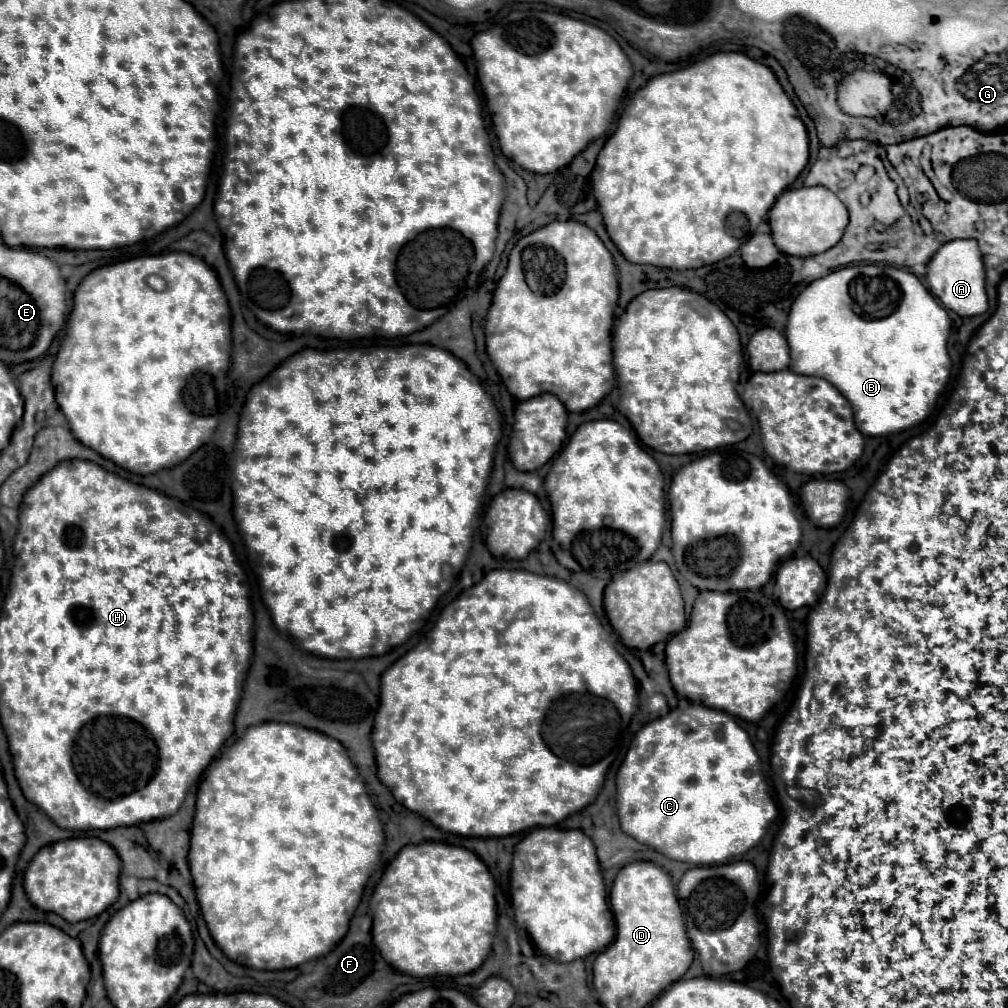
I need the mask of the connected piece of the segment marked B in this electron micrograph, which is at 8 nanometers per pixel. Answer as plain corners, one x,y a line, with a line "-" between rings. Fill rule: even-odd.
855,264
837,269
813,283
809,283
797,303
793,301
785,337
791,347
791,371
799,375
823,377
835,385
851,403
855,413
855,425
863,435
879,437
891,435
913,425
919,425
935,407
937,397
945,389
945,383
951,373
951,359
947,355
949,339
949,317
947,311
933,299
933,295
921,285
921,281
903,269
891,265
-
855,277
869,279
887,279
893,281
899,289
897,297
887,297
887,315
877,319
865,319
853,311
853,299
849,295
849,285

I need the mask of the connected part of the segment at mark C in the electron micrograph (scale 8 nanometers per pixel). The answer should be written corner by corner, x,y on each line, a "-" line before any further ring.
693,703
685,709
673,709
635,733
617,771
617,815
621,829
675,861
689,865
727,863
731,857
757,845
777,815
777,805
767,791
763,775
751,775
755,765
759,765
759,757
751,739
731,715

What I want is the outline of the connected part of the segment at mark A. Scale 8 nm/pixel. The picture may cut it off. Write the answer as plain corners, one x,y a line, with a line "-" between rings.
955,239
945,243
933,259
927,263
927,285
939,301
955,311
961,317
981,315
987,311
987,293
985,293
985,267
983,267
983,255
977,247
975,239

